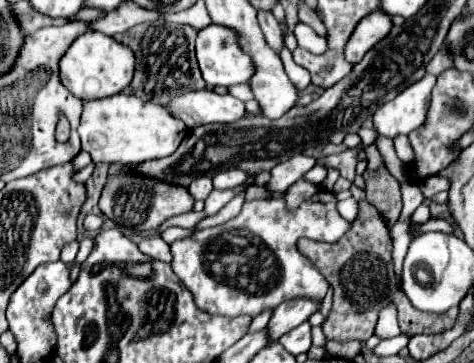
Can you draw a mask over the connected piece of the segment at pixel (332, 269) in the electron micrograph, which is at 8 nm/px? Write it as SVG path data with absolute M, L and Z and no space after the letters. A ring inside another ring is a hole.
M359 202L359 214L351 222L349 232L329 246L301 246L301 252L305 252L317 268L323 272L331 288L335 290L333 296L333 308L331 316L323 324L323 332L327 340L361 340L365 342L369 336L373 336L377 312L385 304L397 304L399 312L399 328L403 334L439 334L453 326L453 320L457 318L457 308L451 308L447 314L427 314L417 312L413 304L409 304L409 298L401 292L401 286L395 282L393 274L393 262L391 262L391 240L389 230L379 216L379 212L367 202Z

